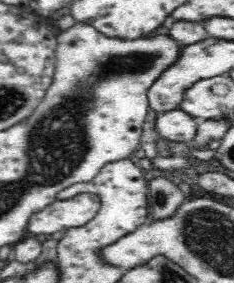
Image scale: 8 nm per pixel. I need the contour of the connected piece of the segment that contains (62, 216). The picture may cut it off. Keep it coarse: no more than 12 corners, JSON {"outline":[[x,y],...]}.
{"outline":[[97,195],[57,200],[33,215],[26,231],[81,227],[100,209]]}

